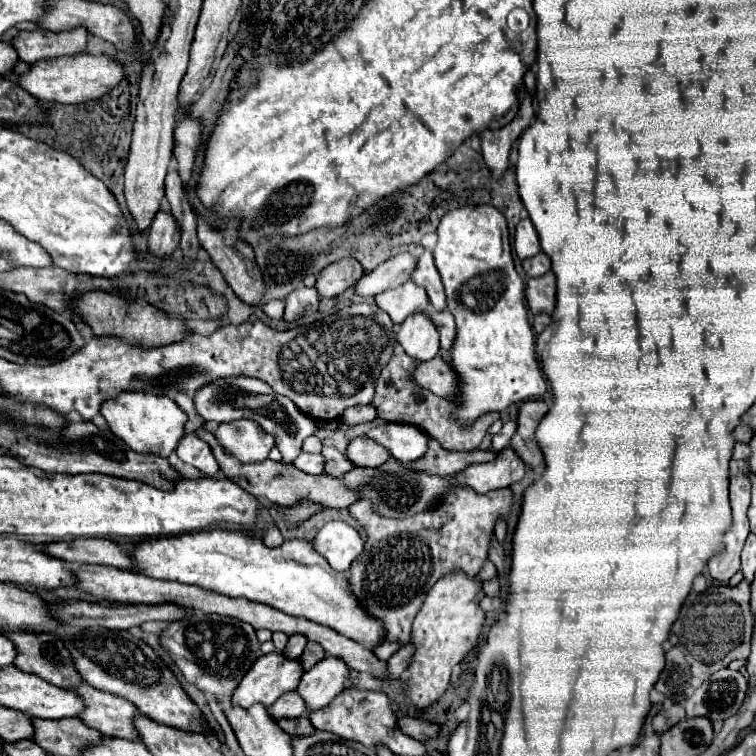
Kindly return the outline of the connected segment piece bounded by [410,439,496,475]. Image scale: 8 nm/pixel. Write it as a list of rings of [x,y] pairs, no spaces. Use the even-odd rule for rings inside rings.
[[[436,439],[428,441],[428,449],[426,453],[410,463],[410,469],[414,471],[424,471],[430,475],[456,475],[460,471],[464,471],[468,465],[474,463],[486,463],[492,461],[496,455],[492,455],[492,451],[444,451]]]

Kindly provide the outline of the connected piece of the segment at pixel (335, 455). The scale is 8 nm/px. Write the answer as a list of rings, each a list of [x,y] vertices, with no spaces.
[[[324,447],[322,457],[324,457],[324,471],[332,477],[342,477],[344,473],[348,473],[354,467],[352,463],[348,463],[348,457],[344,453],[336,451],[334,447]]]

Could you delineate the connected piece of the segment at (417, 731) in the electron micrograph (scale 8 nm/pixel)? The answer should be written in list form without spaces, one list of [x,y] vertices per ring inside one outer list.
[[[400,717],[398,727],[400,731],[404,731],[404,735],[418,741],[426,741],[428,737],[434,737],[438,733],[438,725],[428,723],[424,719],[416,719],[416,717]]]

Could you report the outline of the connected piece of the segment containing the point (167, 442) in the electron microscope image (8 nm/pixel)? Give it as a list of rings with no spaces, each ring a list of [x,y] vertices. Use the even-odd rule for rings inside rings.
[[[124,393],[118,395],[112,403],[104,403],[100,411],[112,429],[114,435],[118,435],[130,449],[146,455],[160,455],[168,457],[184,437],[184,425],[186,425],[186,413],[168,397],[162,395],[140,395],[140,393]]]

